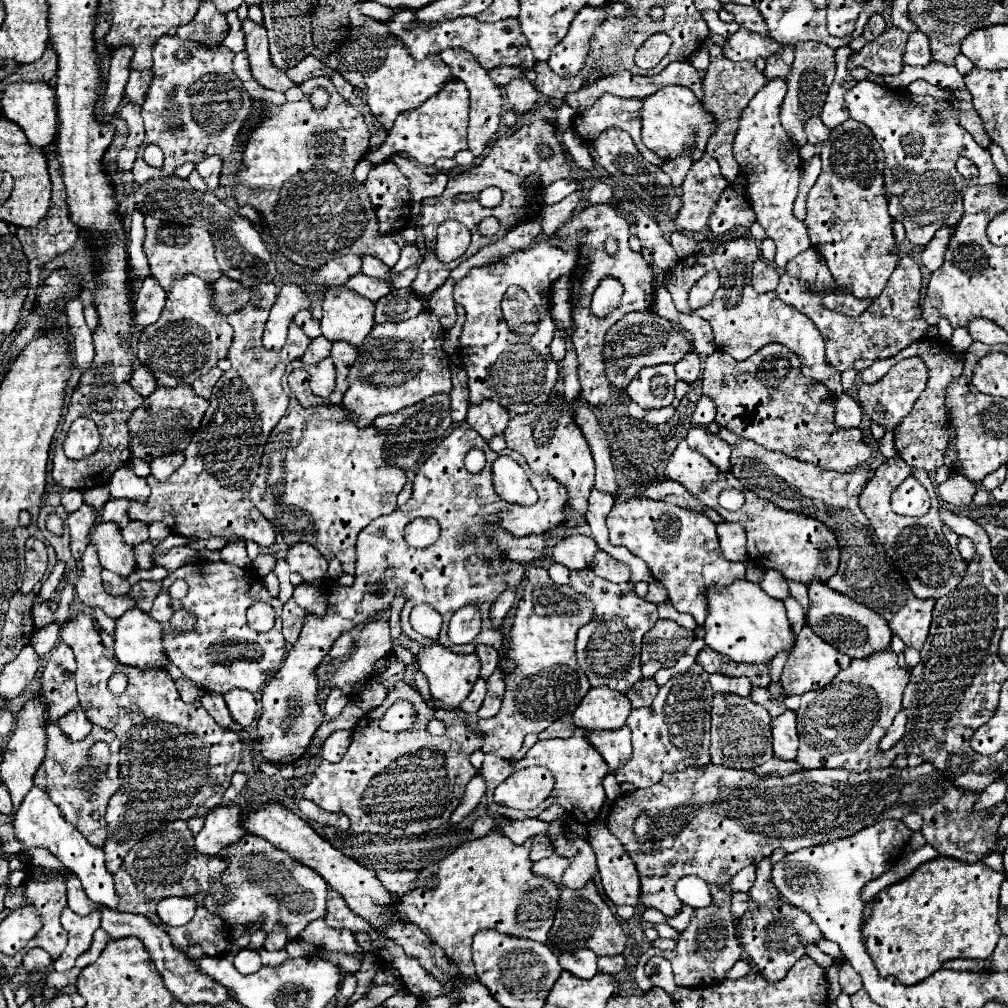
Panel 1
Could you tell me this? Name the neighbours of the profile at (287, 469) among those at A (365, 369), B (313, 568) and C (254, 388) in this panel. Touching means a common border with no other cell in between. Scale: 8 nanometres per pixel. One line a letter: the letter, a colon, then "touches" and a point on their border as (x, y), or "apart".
A: touches (351, 419)
B: touches (311, 545)
C: touches (259, 465)

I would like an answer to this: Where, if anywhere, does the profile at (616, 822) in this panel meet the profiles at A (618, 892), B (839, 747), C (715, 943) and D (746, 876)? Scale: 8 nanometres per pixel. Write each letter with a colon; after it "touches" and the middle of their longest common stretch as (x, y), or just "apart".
A: touches (628, 855)
B: touches (853, 769)
C: touches (718, 886)
D: touches (740, 869)

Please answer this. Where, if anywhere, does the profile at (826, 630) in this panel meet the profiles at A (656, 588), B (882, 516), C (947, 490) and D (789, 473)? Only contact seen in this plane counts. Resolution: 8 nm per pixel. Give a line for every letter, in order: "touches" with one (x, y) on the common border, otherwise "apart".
A: apart
B: apart
C: apart
D: touches (863, 604)

